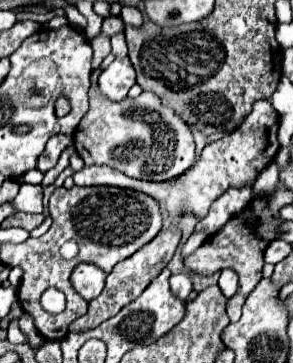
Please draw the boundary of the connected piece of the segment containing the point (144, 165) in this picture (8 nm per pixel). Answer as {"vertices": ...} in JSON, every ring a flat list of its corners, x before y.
{"vertices":[[91,86,89,112,77,126,75,146,85,166,107,164,131,178,155,182,183,174,195,160,193,132,151,92,141,92,133,100,111,102,97,86]]}

